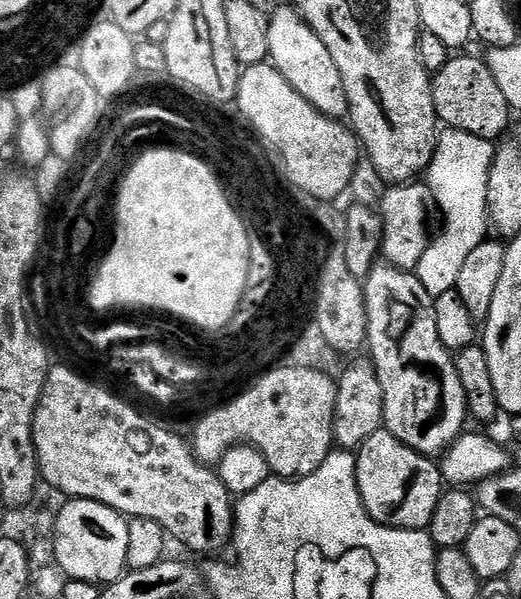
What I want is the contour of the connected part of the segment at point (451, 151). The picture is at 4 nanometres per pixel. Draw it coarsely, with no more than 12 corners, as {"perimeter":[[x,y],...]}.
{"perimeter":[[444,128],[426,183],[444,225],[415,271],[455,289],[489,235],[497,145]]}

